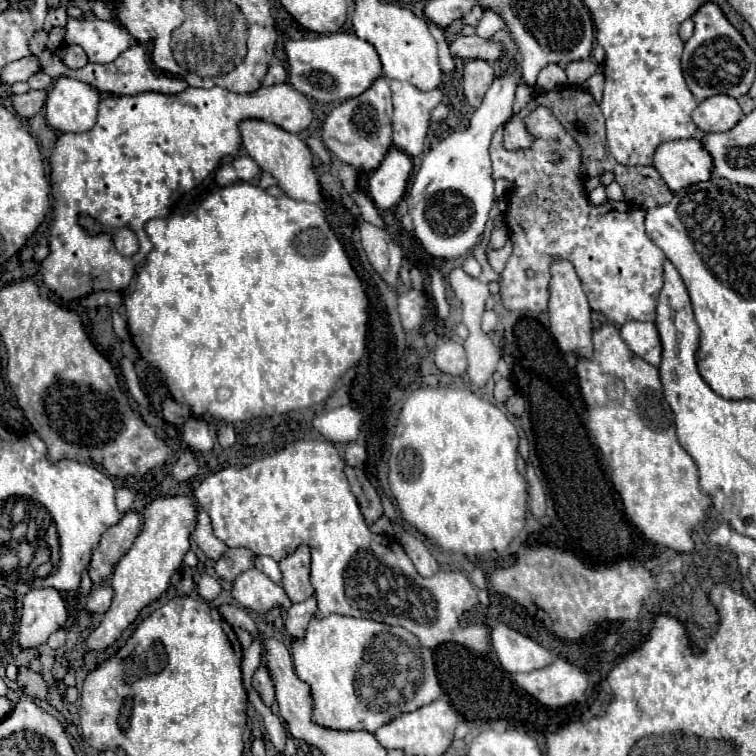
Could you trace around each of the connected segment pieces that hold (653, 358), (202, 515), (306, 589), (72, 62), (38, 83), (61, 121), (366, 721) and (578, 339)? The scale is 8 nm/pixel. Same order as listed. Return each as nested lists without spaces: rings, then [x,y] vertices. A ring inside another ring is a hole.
[[[628,321],[620,327],[620,337],[624,343],[630,347],[630,351],[644,361],[652,363],[654,367],[660,365],[660,337],[658,329],[654,323],[644,323],[644,321]]]
[[[198,507],[198,527],[196,531],[192,533],[192,539],[198,543],[198,547],[204,551],[206,557],[210,557],[212,561],[218,561],[224,553],[226,553],[226,543],[220,541],[214,531],[212,531],[212,523],[210,523],[210,517],[208,513]]]
[[[300,545],[278,565],[282,571],[282,587],[294,603],[314,595],[314,589],[310,585],[310,549],[306,545]]]
[[[68,45],[66,47],[66,57],[64,57],[64,63],[70,67],[70,69],[80,69],[88,63],[88,57],[84,53],[84,49],[80,45]]]
[[[40,71],[40,73],[36,73],[32,79],[28,79],[30,89],[48,89],[50,83],[52,83],[52,77],[46,75],[44,71]]]
[[[60,77],[46,99],[46,121],[56,131],[84,133],[96,125],[98,91],[72,77]]]
[[[328,615],[324,619],[312,619],[302,643],[292,643],[292,659],[296,675],[312,689],[312,721],[326,729],[336,731],[368,731],[390,723],[394,717],[416,711],[444,695],[434,667],[434,653],[420,645],[418,637],[402,627],[388,627],[372,619],[354,619],[342,615]],[[404,643],[404,655],[388,655],[400,651]]]
[[[556,259],[550,267],[552,271],[552,281],[550,281],[550,305],[548,305],[548,315],[550,315],[550,331],[560,345],[560,349],[566,355],[590,359],[594,353],[592,347],[592,309],[588,305],[586,293],[582,291],[580,279],[574,273],[574,267],[568,261]]]

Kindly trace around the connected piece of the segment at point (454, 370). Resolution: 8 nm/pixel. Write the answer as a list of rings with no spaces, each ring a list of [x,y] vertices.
[[[448,339],[442,341],[436,351],[434,351],[434,363],[442,373],[450,373],[450,375],[462,375],[468,367],[466,363],[466,351],[460,343]]]

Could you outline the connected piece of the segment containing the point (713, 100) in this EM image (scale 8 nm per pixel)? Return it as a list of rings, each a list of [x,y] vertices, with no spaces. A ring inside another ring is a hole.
[[[714,95],[704,99],[692,113],[692,119],[698,129],[706,133],[730,131],[742,117],[738,101],[730,95]]]

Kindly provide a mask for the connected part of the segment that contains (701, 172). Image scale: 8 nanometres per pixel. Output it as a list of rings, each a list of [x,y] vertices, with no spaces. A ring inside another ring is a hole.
[[[676,139],[656,147],[654,167],[672,191],[680,191],[682,187],[710,179],[712,157],[698,139]]]

